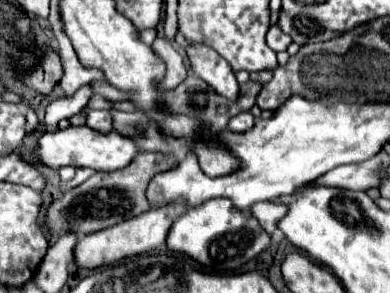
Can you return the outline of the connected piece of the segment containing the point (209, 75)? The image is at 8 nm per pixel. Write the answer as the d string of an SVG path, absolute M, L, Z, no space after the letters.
M191 42L187 46L187 56L191 60L193 72L205 80L219 96L233 100L239 94L239 84L250 80L250 74L245 71L239 71L233 74L231 66L209 46L205 44L195 44Z

